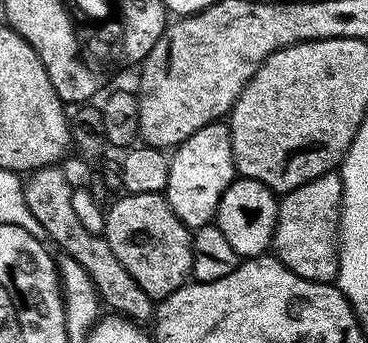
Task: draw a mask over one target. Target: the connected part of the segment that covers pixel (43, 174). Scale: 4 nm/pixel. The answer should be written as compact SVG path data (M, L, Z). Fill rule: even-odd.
M61 165L45 166L33 171L25 179L22 191L26 197L28 208L36 220L40 220L40 228L49 238L55 238L63 246L65 253L71 258L75 258L88 272L92 284L98 290L98 297L102 299L107 307L110 306L115 315L128 318L132 322L146 324L153 319L156 313L156 302L144 292L129 274L128 269L116 258L116 253L112 252L109 240L103 235L88 232L84 224L80 224L80 216L76 216L76 208L72 204L72 196L75 187L70 186L70 178L62 171Z

